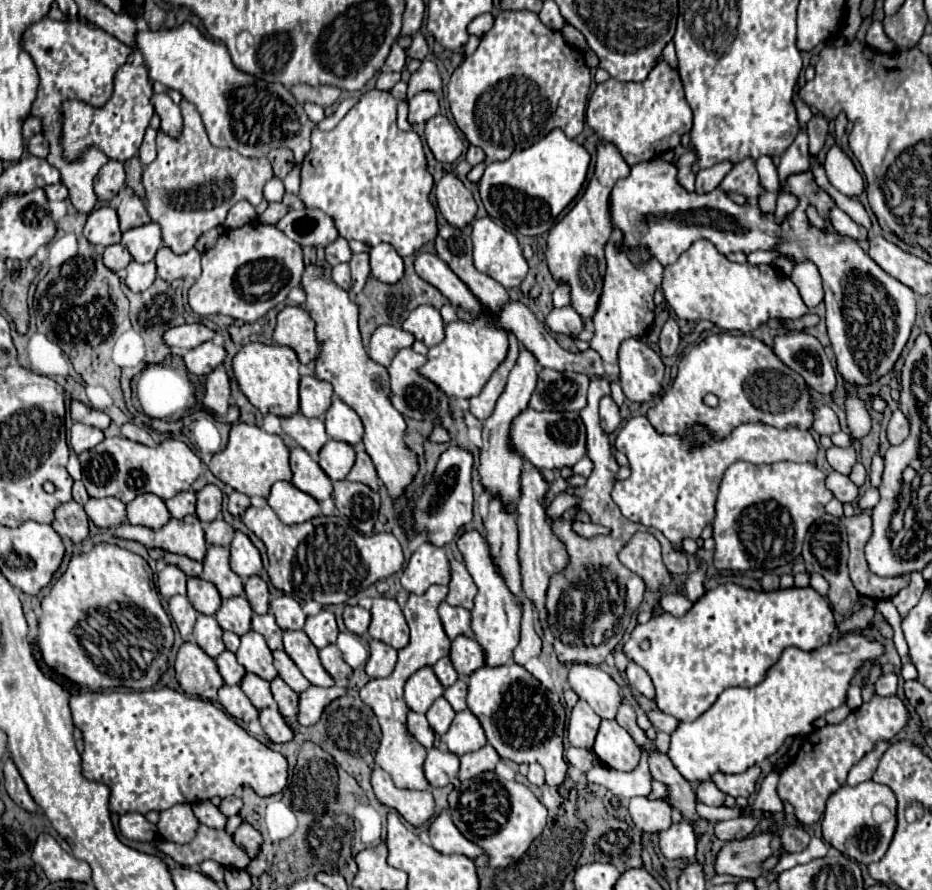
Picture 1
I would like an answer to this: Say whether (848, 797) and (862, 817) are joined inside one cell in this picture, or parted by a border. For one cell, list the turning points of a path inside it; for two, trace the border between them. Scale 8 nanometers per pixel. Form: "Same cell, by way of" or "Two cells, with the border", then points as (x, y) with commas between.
Same cell, by way of (851, 808)

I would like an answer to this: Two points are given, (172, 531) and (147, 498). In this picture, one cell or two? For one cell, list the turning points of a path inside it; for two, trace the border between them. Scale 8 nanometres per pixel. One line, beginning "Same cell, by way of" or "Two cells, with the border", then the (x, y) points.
Two cells, with the border (129, 522), (135, 526), (156, 530), (164, 527), (171, 518)

